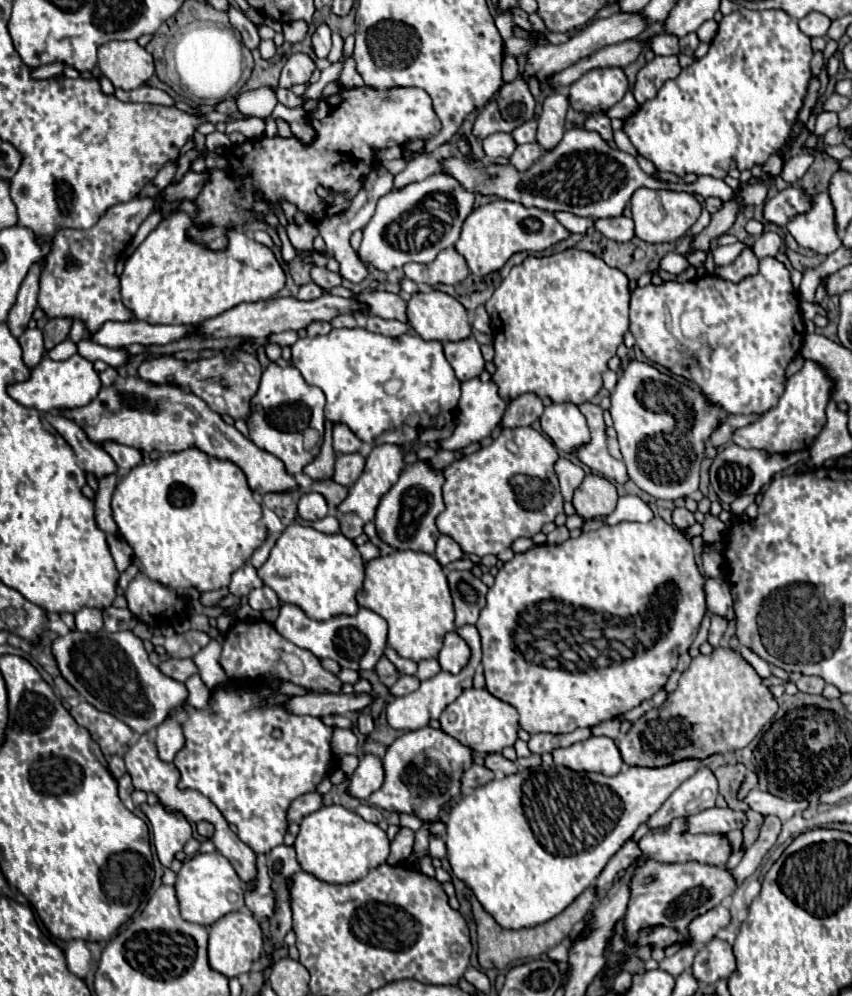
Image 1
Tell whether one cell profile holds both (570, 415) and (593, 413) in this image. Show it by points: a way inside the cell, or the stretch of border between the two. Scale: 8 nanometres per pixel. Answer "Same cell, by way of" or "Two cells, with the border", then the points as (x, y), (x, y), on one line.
Two cells, with the border (573, 454), (582, 444), (586, 444), (587, 441), (590, 441), (590, 429), (588, 428), (586, 417), (582, 414), (582, 412), (580, 412), (579, 406)

